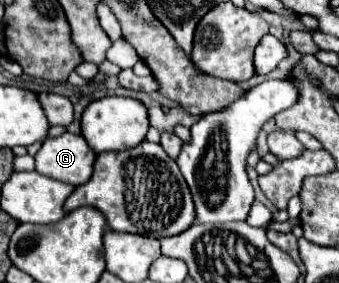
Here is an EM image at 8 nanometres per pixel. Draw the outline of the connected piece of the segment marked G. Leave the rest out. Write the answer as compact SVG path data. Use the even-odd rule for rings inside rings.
M65 132L57 138L47 138L35 154L35 170L43 176L67 182L71 186L85 184L93 174L95 152L79 134Z

